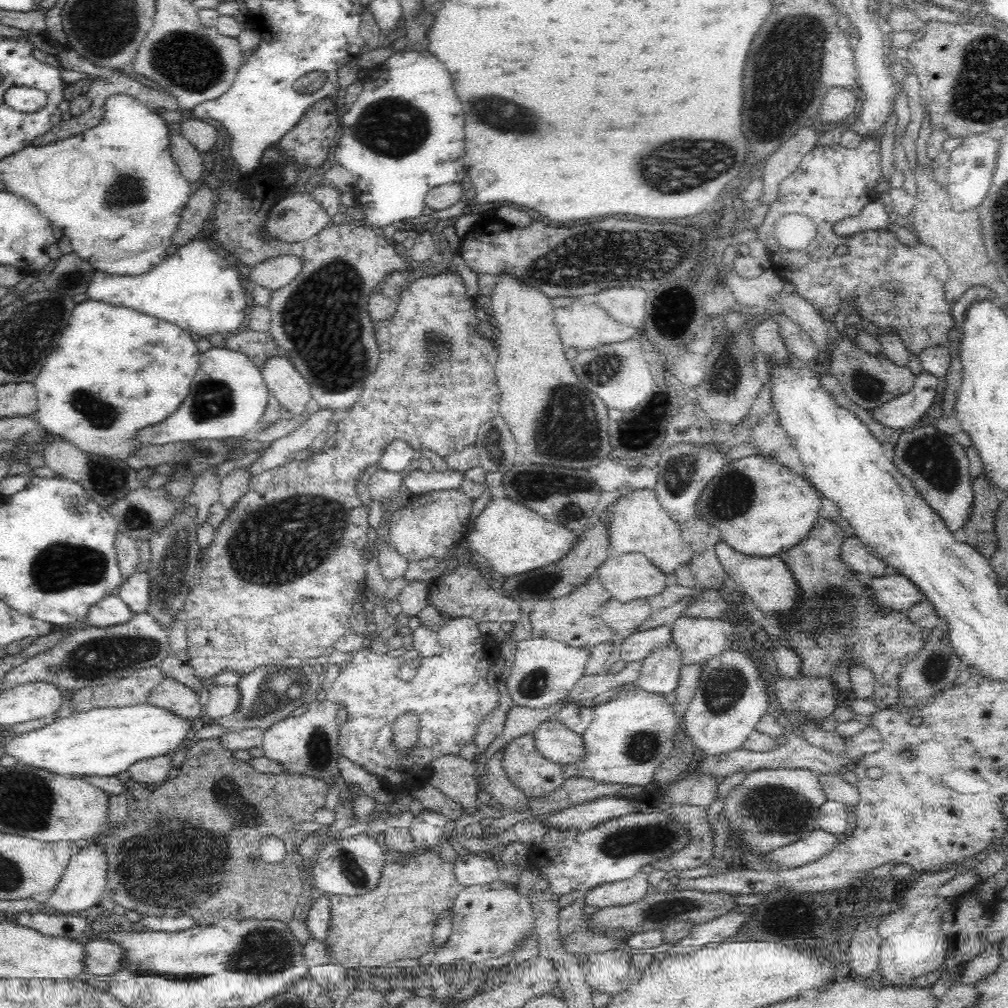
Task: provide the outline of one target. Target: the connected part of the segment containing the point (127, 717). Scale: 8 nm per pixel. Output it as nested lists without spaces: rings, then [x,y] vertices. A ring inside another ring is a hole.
[[[150,704],[92,708],[73,712],[68,718],[57,719],[40,730],[14,735],[4,744],[4,752],[20,764],[44,768],[62,776],[116,777],[136,762],[172,755],[179,750],[192,722]]]

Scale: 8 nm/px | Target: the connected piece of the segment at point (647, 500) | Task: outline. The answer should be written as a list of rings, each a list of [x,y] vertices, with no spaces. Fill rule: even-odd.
[[[632,489],[607,506],[609,546],[618,555],[642,553],[654,563],[664,575],[668,576],[677,566],[690,563],[693,550],[681,535],[679,524],[660,504],[653,489]]]

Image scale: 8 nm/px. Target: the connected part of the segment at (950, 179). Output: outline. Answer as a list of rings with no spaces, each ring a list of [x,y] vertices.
[[[986,133],[964,137],[960,146],[950,152],[946,187],[949,202],[954,211],[971,211],[982,205],[992,186],[997,154],[998,140],[992,139]]]

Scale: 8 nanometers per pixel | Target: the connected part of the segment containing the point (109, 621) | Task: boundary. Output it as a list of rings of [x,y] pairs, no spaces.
[[[117,594],[104,596],[88,610],[86,619],[90,627],[104,628],[124,624],[135,614]]]

